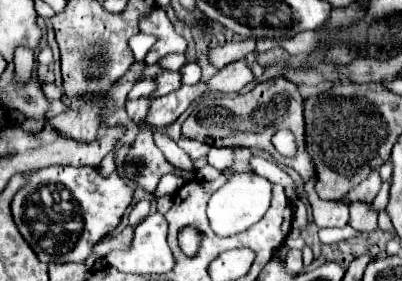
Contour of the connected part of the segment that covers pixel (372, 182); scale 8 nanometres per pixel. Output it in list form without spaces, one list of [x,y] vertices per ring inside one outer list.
[[[372,172],[362,184],[358,184],[358,186],[356,186],[348,196],[344,196],[342,200],[346,200],[346,202],[352,202],[352,200],[366,200],[366,202],[372,202],[372,200],[376,198],[380,186],[382,186],[382,182],[380,182],[378,172]]]

